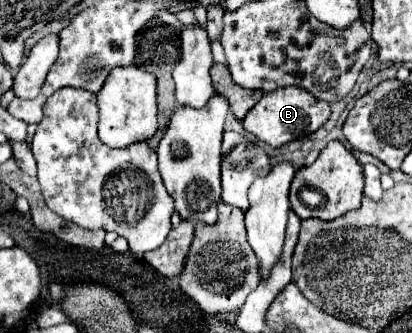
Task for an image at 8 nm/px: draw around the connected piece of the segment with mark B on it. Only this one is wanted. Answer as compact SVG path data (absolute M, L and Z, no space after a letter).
M280 87L276 91L264 93L262 99L250 109L242 125L248 133L256 135L260 141L278 149L290 141L312 135L328 121L328 117L330 117L330 103L318 101L316 97L312 97L308 91L300 87Z

